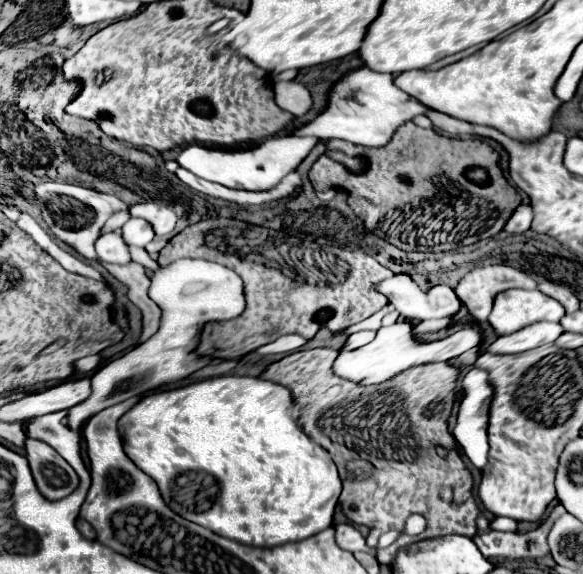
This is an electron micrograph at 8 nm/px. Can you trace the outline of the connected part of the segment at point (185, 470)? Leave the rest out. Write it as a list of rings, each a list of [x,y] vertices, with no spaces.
[[[217,376],[143,396],[119,418],[123,450],[151,476],[165,504],[181,518],[249,546],[279,546],[305,540],[333,524],[341,478],[331,456],[315,444],[293,416],[287,388],[251,376]]]

